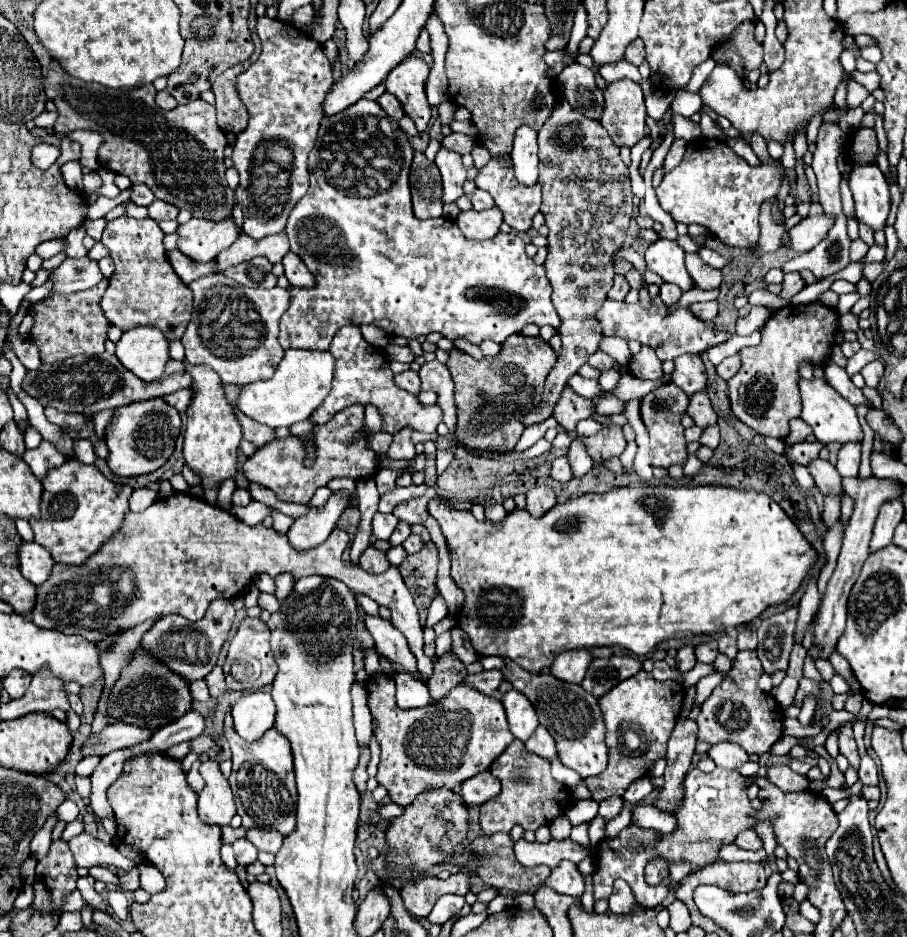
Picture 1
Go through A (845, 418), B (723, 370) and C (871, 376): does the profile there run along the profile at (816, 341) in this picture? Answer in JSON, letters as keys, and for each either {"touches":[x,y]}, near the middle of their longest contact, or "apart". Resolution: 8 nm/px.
{"A":{"touches":[800,396]},"B":{"touches":[739,366]},"C":"apart"}

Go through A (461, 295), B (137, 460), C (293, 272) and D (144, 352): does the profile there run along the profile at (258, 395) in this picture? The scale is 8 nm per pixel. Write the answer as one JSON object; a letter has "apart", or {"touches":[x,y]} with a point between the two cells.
{"A":{"touches":[307,348]},"B":"apart","C":"apart","D":"apart"}

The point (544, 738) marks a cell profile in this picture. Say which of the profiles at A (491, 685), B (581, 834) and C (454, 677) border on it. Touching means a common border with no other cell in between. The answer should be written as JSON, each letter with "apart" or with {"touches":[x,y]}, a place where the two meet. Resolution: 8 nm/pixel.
{"A":"apart","B":"apart","C":"apart"}

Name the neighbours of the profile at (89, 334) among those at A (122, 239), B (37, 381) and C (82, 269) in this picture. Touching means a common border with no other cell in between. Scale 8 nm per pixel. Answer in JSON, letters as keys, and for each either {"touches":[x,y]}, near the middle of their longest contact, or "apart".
{"A":{"touches":[100,303]},"B":{"touches":[71,357]},"C":{"touches":[78,290]}}

